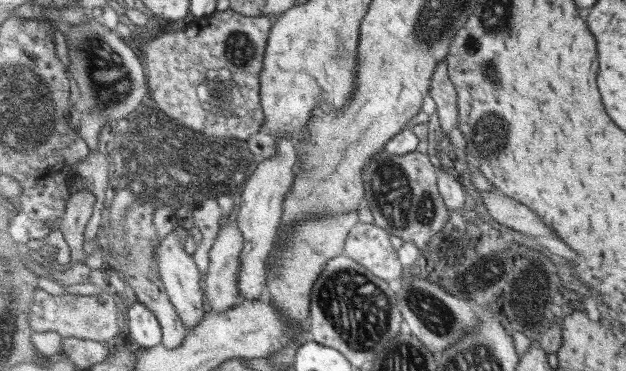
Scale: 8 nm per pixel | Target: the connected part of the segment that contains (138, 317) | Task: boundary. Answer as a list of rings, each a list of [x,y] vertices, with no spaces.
[[[143,302],[128,307],[129,341],[136,347],[149,349],[163,343],[163,329],[158,317]]]

